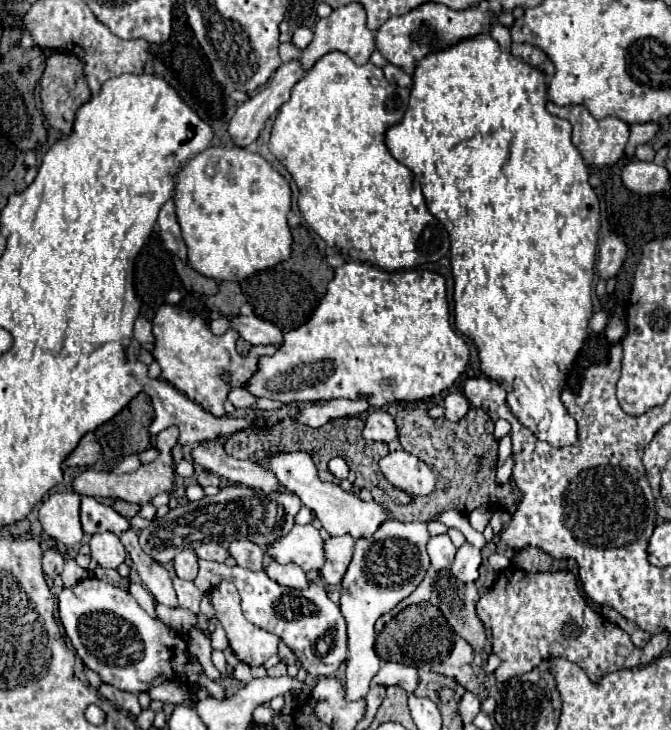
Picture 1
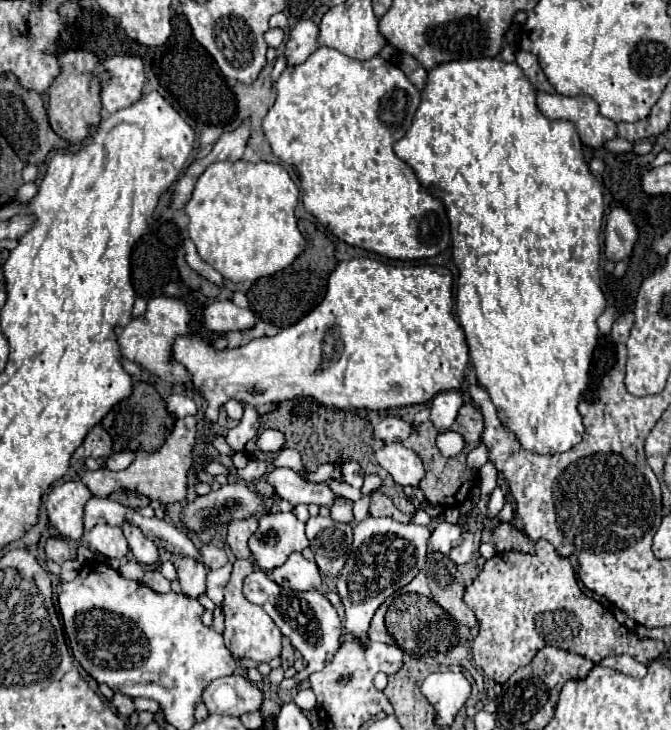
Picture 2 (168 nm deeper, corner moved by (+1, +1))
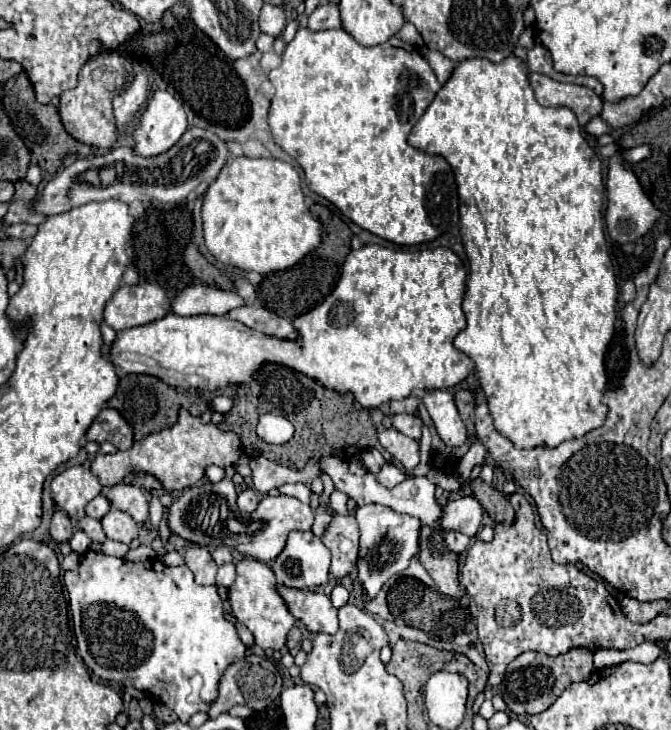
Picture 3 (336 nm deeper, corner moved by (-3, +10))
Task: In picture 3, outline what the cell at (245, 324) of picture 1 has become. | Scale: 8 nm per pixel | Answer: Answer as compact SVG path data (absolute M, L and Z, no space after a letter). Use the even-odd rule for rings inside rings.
M193 285L179 291L171 305L177 315L227 315L231 309L243 307L245 301L237 295L237 291Z

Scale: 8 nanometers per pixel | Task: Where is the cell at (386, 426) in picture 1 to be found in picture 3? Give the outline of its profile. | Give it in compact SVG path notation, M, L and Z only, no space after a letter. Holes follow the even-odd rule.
M399 413L399 415L391 415L391 423L393 427L407 435L407 437L413 437L413 439L421 439L421 419L417 421L415 415L409 415L409 413Z

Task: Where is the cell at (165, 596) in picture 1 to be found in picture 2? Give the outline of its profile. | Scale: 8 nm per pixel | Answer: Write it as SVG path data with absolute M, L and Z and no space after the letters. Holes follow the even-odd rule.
M123 522L121 528L123 528L129 548L139 564L157 564L159 562L157 546L139 530L139 526L133 526L131 522Z

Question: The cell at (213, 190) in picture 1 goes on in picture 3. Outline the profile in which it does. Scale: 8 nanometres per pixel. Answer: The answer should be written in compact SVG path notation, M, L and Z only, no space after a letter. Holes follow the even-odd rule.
M235 157L231 163L223 165L217 179L203 195L201 217L205 245L217 261L243 271L257 271L261 275L281 271L299 263L321 241L321 223L311 217L309 209L303 203L299 173L291 163L273 157Z

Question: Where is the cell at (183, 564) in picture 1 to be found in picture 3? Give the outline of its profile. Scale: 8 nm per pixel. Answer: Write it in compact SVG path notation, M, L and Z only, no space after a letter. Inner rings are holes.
M191 545L187 549L187 553L185 553L185 565L195 575L195 583L199 583L199 585L215 585L217 565L215 565L215 561L213 561L207 547Z

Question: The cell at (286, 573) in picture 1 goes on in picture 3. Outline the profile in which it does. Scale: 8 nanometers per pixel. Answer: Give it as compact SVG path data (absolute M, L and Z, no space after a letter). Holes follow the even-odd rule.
M295 531L289 535L285 549L269 565L277 583L295 589L311 589L327 583L329 549L313 533Z

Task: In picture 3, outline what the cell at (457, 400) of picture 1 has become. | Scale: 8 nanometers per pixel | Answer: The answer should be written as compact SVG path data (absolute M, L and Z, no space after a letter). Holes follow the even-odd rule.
M451 389L425 391L423 403L443 443L447 447L461 447L467 441L467 429L455 407L455 393Z

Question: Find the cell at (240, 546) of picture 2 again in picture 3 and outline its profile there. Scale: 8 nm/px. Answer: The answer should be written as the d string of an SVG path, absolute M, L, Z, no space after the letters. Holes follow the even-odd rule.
M253 489L243 491L239 495L239 499L237 499L237 507L239 507L241 513L253 513L257 509L257 505L259 505L259 497L257 497L257 493Z

